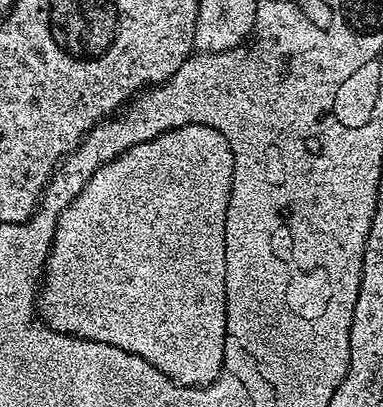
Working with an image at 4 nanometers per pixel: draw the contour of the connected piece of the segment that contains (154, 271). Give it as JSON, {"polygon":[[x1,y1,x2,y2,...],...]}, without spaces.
{"polygon":[[205,125,197,139,209,139,211,155,203,165,201,179,197,179,197,187,193,185,191,195,179,193,179,205,159,205,159,135,146,139,143,143,133,145,125,153,121,153,113,161,109,161,81,189,81,193,61,213,55,226,55,236,51,242,51,251,47,254,47,265,41,280,41,290,37,300,41,308,41,318,48,327,60,331,62,335,75,335,79,339,101,341,105,345,117,345,117,349,125,349,125,353,133,353,137,357,145,357,149,365,161,369,172,384,181,387,210,387,215,378,223,371,225,341,227,340,227,302,225,301,225,221,229,209,229,197,233,185,233,153,229,149,229,141,217,129]]}

